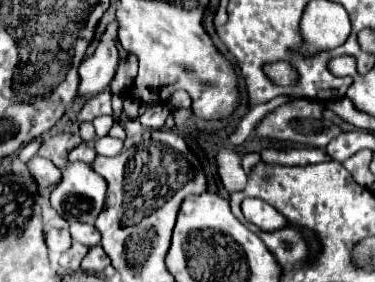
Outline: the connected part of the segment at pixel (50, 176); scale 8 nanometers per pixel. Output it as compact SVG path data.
M37 155L27 163L27 167L41 187L57 185L61 181L61 169L57 169L49 159L43 159Z

